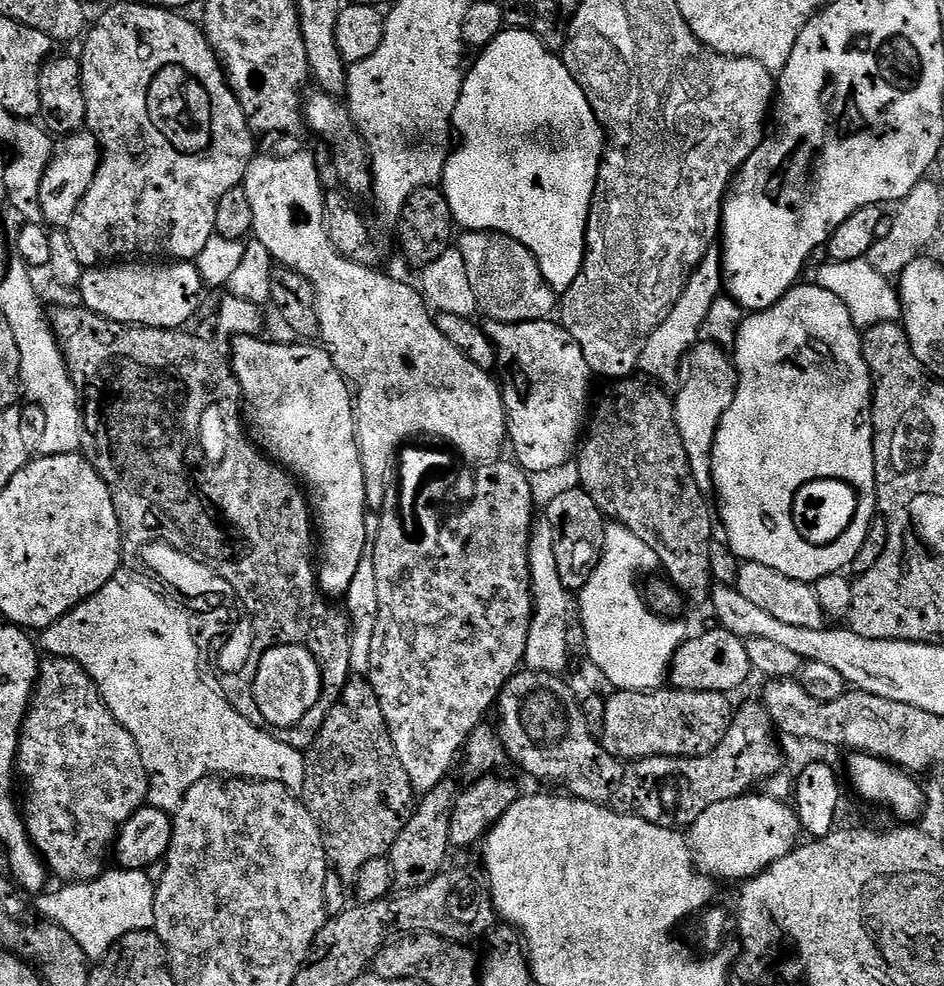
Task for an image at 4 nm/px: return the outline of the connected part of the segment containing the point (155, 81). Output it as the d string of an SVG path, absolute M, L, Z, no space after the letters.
M151 3L144 4L116 4L108 8L100 16L96 25L87 29L83 37L84 53L78 56L82 70L82 90L86 94L87 131L96 135L96 140L102 149L100 169L78 210L74 214L72 223L66 231L70 242L74 246L74 254L78 254L78 262L86 270L107 265L109 262L119 261L121 258L167 258L172 262L192 262L202 254L206 242L216 235L215 210L218 202L228 190L241 187L244 175L248 173L254 157L257 155L257 137L248 124L246 114L228 85L220 60L209 46L204 37L203 27L199 23L190 21L176 10L154 8Z

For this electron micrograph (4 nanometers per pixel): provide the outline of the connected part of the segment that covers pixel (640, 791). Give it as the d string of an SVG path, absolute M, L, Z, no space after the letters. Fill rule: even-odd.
M763 703L748 704L739 709L738 715L728 728L726 738L705 756L681 758L679 756L648 756L640 760L636 768L636 804L640 804L639 820L649 820L651 824L661 823L660 787L672 784L676 787L676 820L680 826L691 826L704 810L716 802L738 798L751 793L755 784L763 785L781 771L780 748L776 745L773 725Z

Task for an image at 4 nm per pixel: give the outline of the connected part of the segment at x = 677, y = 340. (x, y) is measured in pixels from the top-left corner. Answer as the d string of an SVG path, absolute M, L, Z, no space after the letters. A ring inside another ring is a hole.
M713 250L706 254L706 258L688 277L688 284L682 290L674 310L670 310L670 314L662 322L662 326L658 326L658 330L654 330L654 334L650 334L650 338L646 342L646 350L640 359L643 371L653 372L653 374L648 374L660 382L672 380L676 375L677 379L681 375L682 365L685 363L688 353L696 347L701 339L707 314L709 314L715 300L722 296L723 288L724 265L722 256L719 251Z

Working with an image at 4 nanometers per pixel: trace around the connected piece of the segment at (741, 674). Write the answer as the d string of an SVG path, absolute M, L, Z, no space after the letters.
M712 626L709 632L701 636L689 635L685 639L668 667L667 683L678 692L733 694L753 676L750 654L746 654L746 641L738 634L730 634L730 630Z

